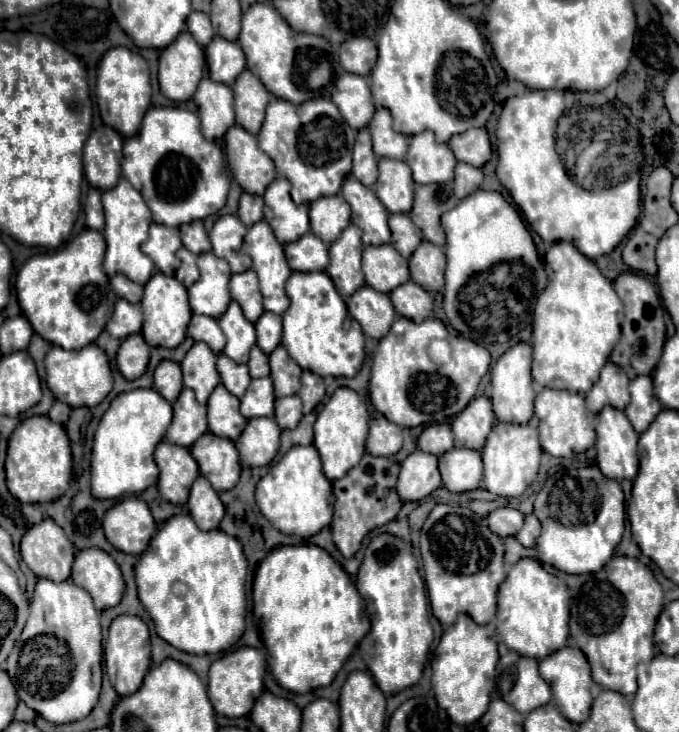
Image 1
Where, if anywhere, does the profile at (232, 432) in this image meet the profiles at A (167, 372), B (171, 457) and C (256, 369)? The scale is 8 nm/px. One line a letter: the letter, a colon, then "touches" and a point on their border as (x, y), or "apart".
A: apart
B: apart
C: apart

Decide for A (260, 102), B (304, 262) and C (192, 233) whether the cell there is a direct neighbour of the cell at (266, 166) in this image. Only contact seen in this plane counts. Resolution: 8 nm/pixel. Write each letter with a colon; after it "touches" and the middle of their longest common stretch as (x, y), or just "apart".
A: touches (245, 129)
B: apart
C: apart

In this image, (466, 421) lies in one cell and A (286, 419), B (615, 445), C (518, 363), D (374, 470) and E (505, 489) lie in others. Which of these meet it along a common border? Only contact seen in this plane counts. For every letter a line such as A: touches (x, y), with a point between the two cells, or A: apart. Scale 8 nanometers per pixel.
A: apart
B: apart
C: touches (492, 407)
D: apart
E: touches (487, 436)

